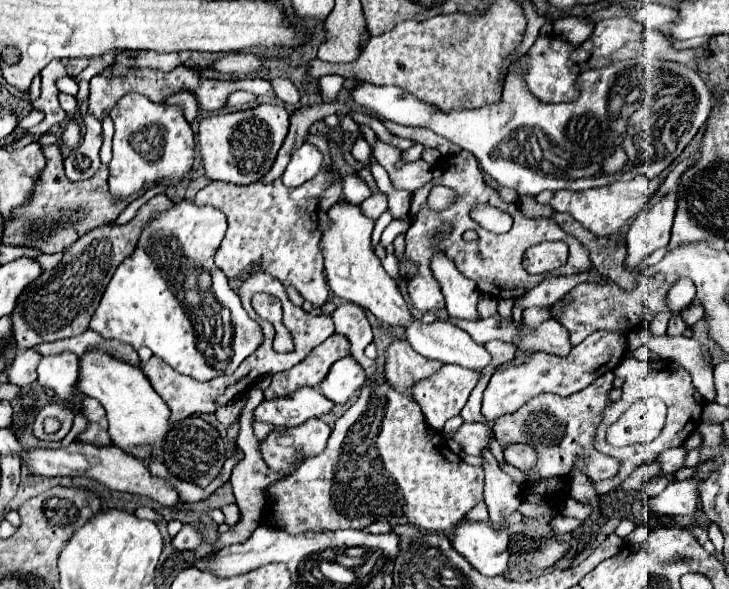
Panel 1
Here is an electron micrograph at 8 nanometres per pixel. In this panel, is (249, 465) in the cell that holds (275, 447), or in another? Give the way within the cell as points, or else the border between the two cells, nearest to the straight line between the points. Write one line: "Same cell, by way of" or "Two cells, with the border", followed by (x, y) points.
Two cells, with the border (257, 442), (266, 464), (272, 470), (278, 472), (285, 472), (291, 469), (293, 466), (292, 460), (299, 453), (307, 457)

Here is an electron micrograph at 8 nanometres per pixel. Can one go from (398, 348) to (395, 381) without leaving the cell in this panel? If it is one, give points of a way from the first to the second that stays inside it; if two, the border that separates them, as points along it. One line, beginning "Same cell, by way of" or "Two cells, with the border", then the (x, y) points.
Same cell, by way of (401, 373), (398, 381)

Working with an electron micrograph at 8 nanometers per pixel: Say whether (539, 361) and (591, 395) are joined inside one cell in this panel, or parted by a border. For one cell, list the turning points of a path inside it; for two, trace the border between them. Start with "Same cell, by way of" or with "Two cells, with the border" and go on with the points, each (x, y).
Two cells, with the border (528, 401), (543, 393), (557, 394), (561, 397), (577, 394), (586, 386), (593, 384), (594, 380), (597, 380), (602, 374), (612, 371)

